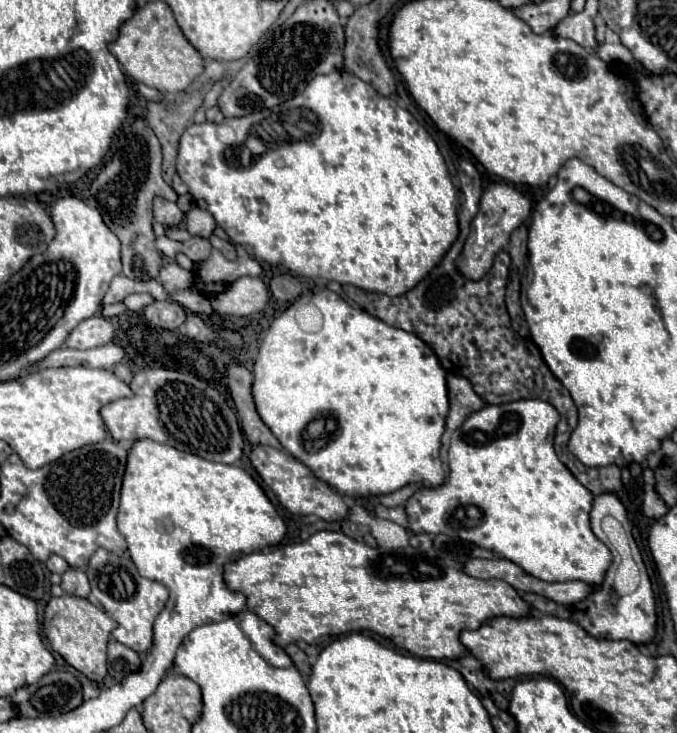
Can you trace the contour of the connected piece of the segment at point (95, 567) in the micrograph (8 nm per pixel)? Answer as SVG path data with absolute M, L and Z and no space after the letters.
M98 550L90 558L86 574L92 584L88 600L118 622L118 628L112 632L112 636L134 652L148 652L154 640L152 624L168 602L168 588L160 582L140 576L128 556L116 556L108 550Z

